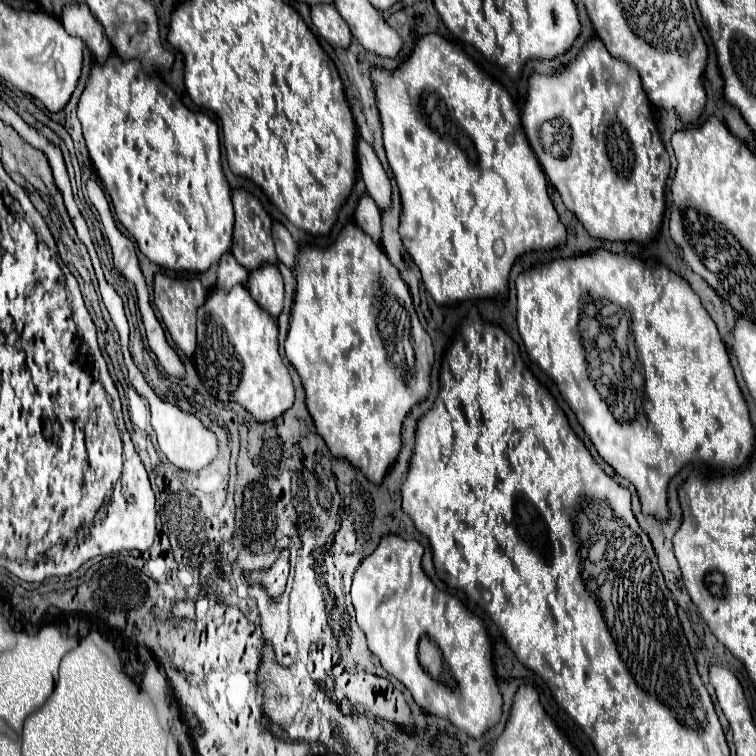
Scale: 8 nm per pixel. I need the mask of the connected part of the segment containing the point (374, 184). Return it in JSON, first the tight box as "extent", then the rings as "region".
{"extent":[358,137,392,213],"region":[[[360,137],[358,139],[358,163],[360,163],[360,175],[366,183],[368,195],[374,199],[378,209],[384,213],[390,209],[392,203],[392,189],[390,179],[384,173],[374,149]]]}

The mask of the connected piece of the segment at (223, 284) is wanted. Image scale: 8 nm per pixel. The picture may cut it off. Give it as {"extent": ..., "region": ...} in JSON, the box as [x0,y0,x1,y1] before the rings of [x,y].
{"extent":[218,253,248,291],"region":[[[226,253],[218,263],[218,287],[228,291],[236,283],[246,285],[246,281],[248,281],[248,271],[232,257],[232,253]]]}

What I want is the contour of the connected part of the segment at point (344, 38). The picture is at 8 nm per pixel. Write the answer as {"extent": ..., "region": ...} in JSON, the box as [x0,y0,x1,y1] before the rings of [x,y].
{"extent":[312,3,352,47],"region":[[[332,3],[312,7],[312,23],[322,39],[334,47],[348,47],[352,41],[348,23],[340,17]]]}

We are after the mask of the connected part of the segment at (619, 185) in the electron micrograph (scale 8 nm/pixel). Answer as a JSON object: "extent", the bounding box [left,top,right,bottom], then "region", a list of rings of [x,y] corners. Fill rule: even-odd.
{"extent":[522,37,670,243],"region":[[[592,37],[578,53],[576,61],[572,61],[566,69],[556,71],[552,75],[532,75],[530,77],[530,87],[528,87],[528,97],[526,97],[526,121],[524,121],[524,111],[522,111],[522,125],[526,131],[526,137],[532,145],[532,151],[536,153],[546,177],[550,179],[550,183],[554,185],[554,189],[560,193],[562,203],[568,211],[572,211],[578,221],[584,225],[584,229],[596,237],[596,239],[606,239],[606,241],[634,241],[634,243],[648,243],[652,241],[658,231],[660,231],[660,223],[662,223],[662,215],[664,215],[664,193],[662,189],[666,189],[666,179],[670,173],[670,159],[668,153],[664,149],[664,143],[660,139],[660,133],[656,129],[654,117],[652,117],[652,107],[648,103],[648,97],[640,85],[640,77],[636,73],[636,69],[632,69],[628,63],[624,61],[616,61],[606,49],[604,43],[598,37]]]}

